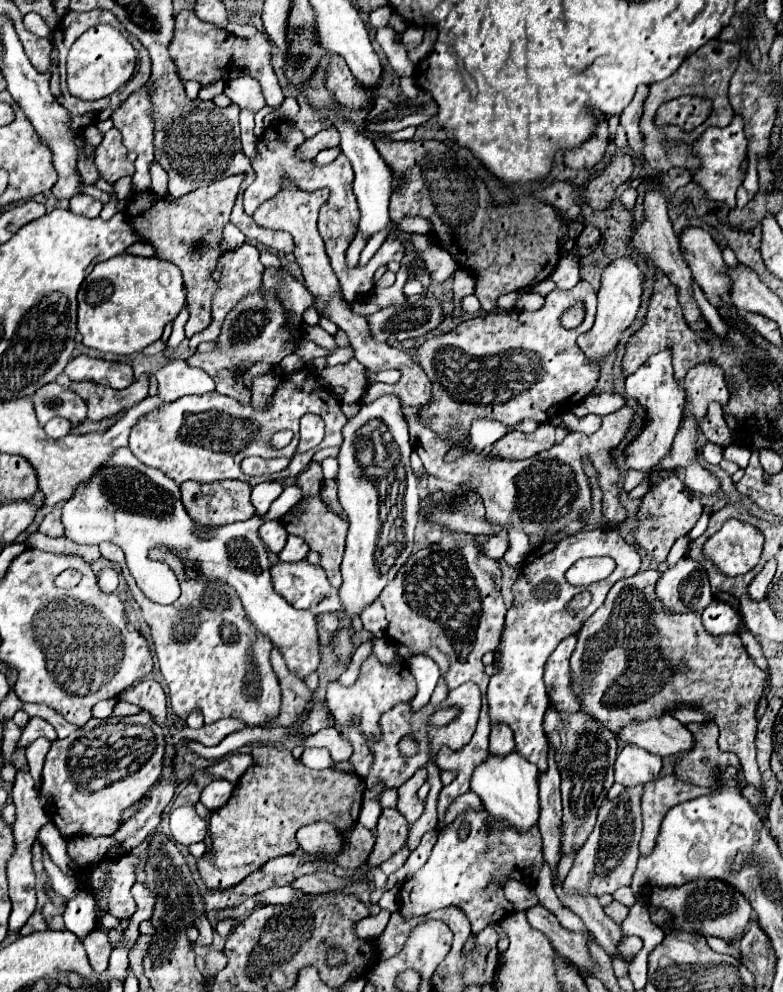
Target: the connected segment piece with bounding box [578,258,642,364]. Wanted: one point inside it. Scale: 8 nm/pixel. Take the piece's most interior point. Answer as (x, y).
(619, 297)

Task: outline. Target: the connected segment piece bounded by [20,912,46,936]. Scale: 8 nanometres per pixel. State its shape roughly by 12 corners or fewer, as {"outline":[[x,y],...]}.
{"outline":[[38,912],[28,918],[20,936],[46,930],[46,920]]}

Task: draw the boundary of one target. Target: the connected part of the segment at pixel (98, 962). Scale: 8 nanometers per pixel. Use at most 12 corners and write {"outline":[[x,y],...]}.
{"outline":[[92,930],[82,940],[90,964],[102,974],[108,968],[112,944]]}

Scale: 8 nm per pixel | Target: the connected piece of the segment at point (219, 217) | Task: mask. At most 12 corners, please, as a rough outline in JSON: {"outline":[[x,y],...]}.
{"outline":[[244,177],[180,198],[142,190],[124,210],[182,270],[186,338],[212,320],[222,230]]}

